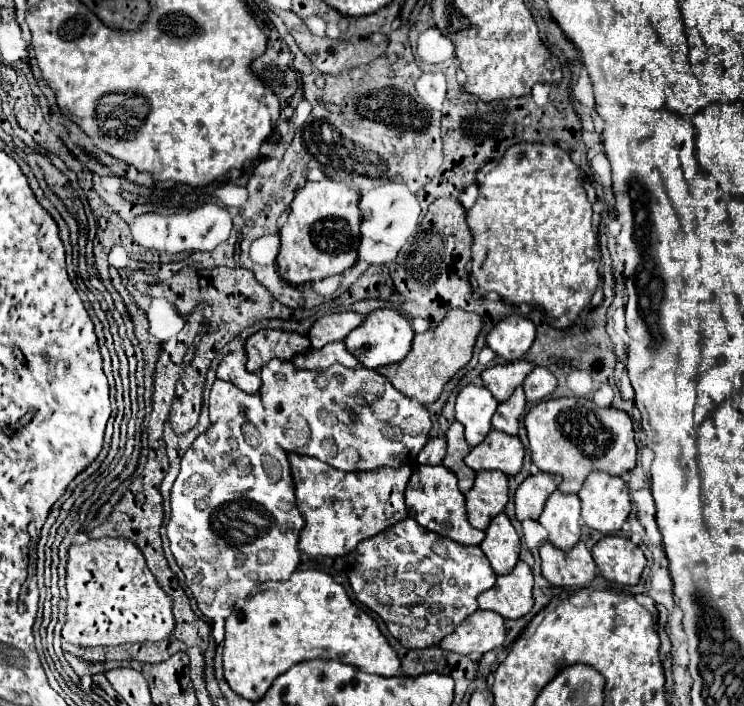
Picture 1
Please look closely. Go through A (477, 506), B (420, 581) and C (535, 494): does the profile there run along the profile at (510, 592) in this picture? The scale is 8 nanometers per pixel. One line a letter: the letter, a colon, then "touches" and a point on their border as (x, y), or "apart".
A: apart
B: touches (484, 591)
C: apart

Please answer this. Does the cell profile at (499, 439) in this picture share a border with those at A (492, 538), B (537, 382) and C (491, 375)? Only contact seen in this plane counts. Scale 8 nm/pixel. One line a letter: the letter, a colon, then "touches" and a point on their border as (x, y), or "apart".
A: apart
B: apart
C: apart

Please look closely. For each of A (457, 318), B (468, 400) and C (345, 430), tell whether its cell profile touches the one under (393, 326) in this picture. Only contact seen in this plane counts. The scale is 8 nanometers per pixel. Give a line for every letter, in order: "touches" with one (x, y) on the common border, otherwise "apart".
A: touches (403, 358)
B: apart
C: touches (367, 367)

